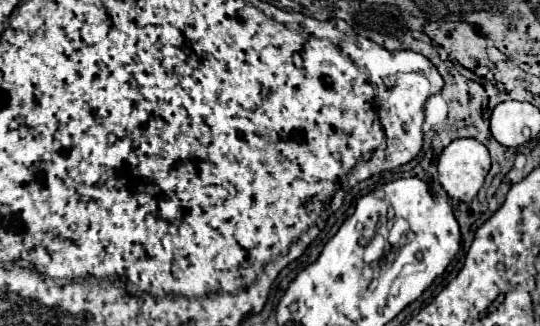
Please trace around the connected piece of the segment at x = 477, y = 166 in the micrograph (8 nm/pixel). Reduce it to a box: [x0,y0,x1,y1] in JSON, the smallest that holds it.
[438,138,490,202]

